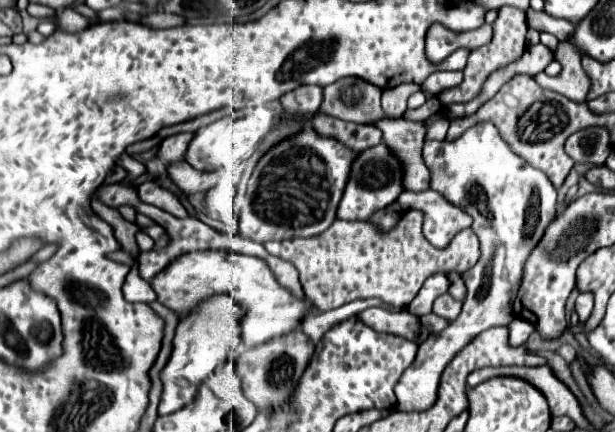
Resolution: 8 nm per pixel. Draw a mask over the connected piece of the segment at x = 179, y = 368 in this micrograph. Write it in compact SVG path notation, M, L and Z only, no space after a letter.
M226 293L222 295L212 295L198 303L194 311L190 311L176 327L176 337L174 337L174 351L172 357L162 371L162 381L164 381L164 393L158 405L158 415L168 415L184 405L188 405L196 391L198 385L224 361L230 359L230 355L238 349L240 345L240 319L244 317L244 309Z

